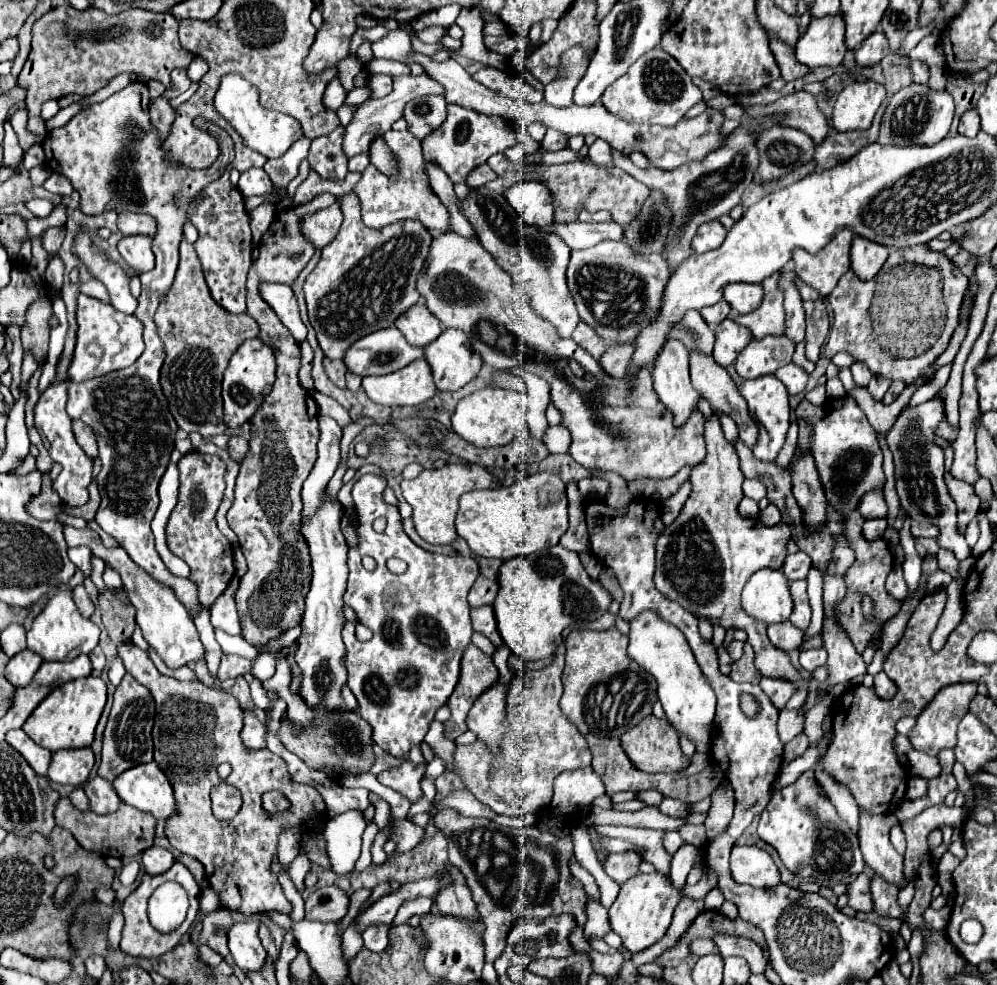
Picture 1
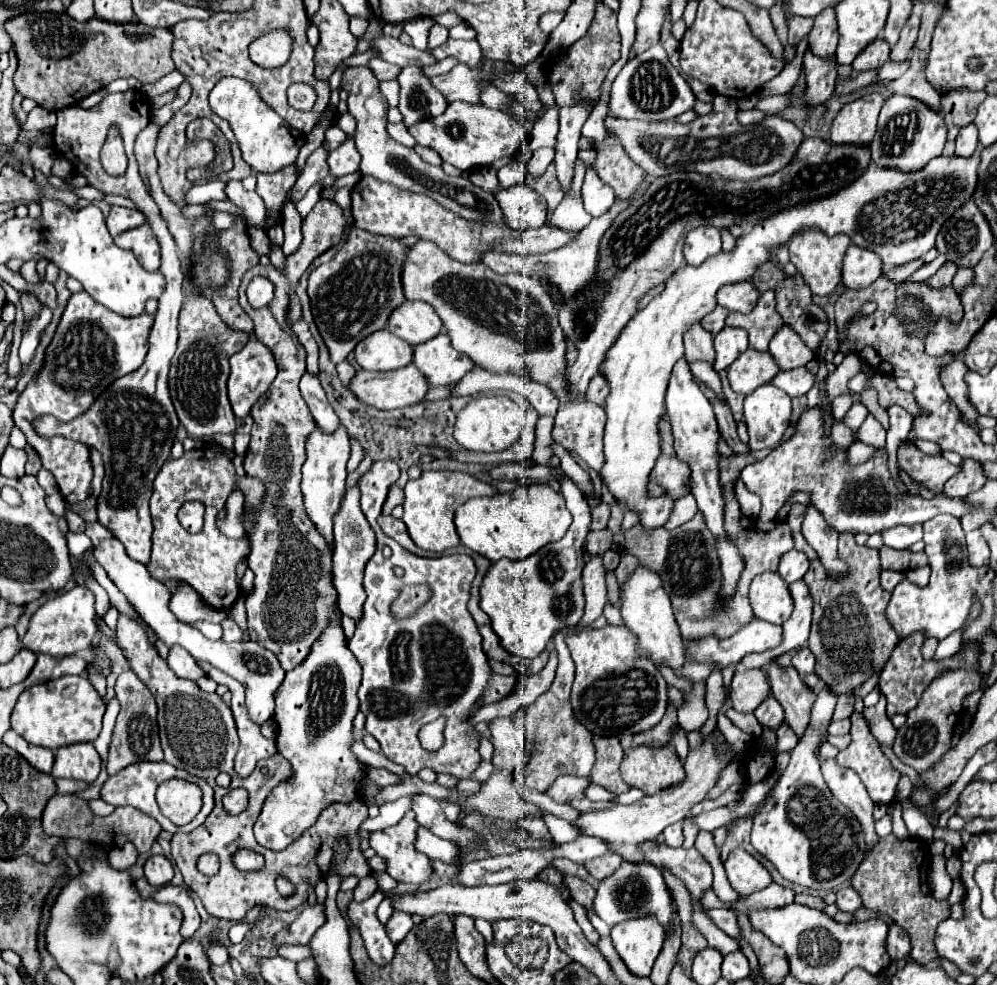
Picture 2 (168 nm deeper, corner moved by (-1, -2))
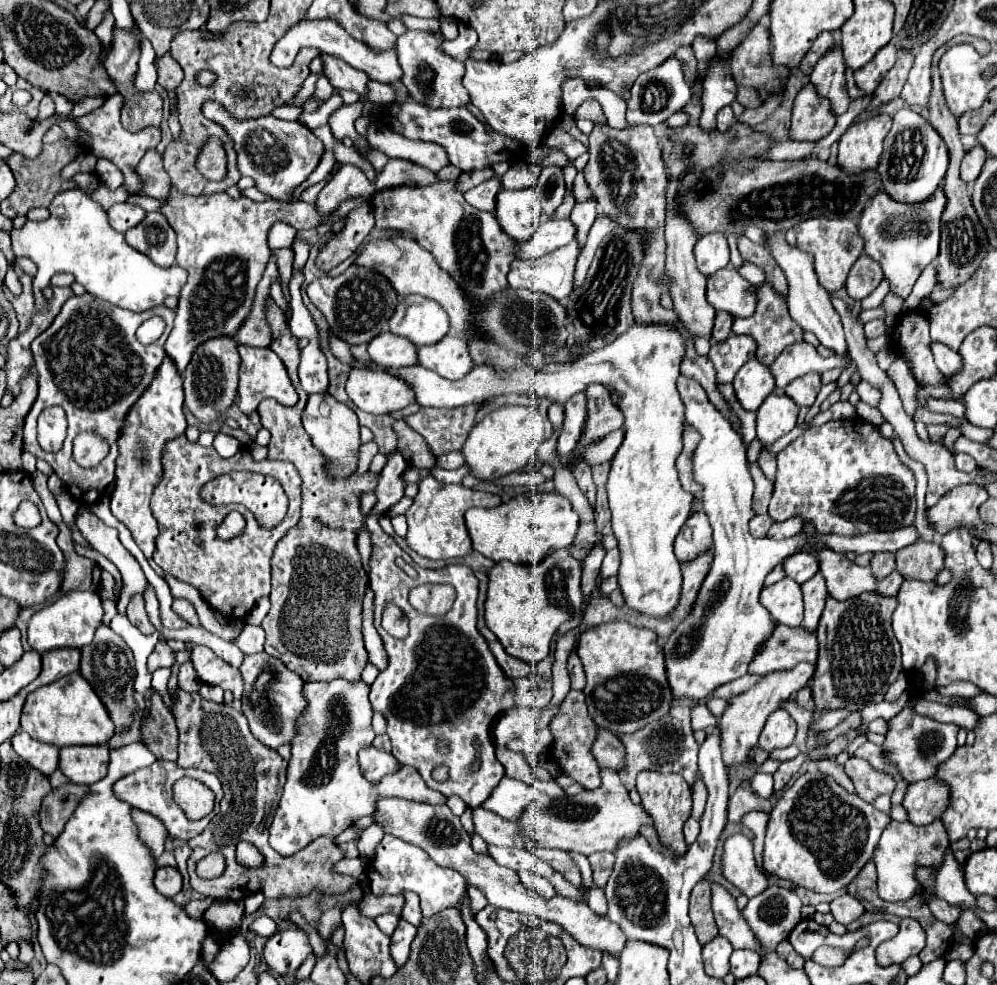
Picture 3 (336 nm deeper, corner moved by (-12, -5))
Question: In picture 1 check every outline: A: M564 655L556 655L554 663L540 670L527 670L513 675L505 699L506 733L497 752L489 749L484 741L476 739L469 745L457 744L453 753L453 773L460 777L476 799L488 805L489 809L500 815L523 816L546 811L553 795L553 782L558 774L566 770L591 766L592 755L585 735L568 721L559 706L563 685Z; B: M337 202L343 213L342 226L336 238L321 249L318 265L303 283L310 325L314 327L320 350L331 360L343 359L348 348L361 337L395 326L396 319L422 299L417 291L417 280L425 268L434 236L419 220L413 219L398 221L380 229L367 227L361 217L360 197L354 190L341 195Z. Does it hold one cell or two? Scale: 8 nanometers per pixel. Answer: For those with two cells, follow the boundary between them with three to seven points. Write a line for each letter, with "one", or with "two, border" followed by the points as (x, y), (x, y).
A: one
B: one

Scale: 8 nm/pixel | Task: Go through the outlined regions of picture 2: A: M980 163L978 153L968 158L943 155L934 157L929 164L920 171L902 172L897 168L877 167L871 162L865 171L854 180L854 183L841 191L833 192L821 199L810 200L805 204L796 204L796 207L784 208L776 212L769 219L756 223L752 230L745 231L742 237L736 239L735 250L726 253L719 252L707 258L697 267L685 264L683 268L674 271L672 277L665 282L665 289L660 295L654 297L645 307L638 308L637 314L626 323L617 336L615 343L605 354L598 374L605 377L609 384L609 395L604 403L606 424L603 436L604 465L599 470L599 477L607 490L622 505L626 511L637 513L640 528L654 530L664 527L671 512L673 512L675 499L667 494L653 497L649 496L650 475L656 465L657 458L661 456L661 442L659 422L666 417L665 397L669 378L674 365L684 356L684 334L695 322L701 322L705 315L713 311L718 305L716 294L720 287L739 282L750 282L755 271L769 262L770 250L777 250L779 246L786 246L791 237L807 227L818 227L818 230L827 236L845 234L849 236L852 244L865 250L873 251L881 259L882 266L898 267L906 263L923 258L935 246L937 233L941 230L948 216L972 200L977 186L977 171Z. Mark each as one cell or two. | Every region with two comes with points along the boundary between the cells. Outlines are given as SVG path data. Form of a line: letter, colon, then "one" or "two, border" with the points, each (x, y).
A: one

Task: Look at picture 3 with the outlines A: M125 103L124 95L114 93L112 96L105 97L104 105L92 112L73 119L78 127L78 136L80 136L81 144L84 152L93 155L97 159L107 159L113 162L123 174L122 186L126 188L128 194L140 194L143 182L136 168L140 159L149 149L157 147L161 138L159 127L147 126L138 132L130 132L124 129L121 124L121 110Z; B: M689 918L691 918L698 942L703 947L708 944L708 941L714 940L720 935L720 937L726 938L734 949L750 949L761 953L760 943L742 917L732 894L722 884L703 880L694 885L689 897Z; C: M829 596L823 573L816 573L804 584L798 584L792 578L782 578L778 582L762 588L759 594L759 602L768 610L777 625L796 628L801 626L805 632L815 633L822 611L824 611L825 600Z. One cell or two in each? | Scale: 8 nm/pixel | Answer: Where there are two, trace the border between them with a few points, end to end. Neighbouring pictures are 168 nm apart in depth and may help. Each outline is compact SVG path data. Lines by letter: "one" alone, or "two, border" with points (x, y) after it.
A: one
B: two, border (709, 882), (710, 906), (719, 934)
C: two, border (801, 585), (800, 590), (804, 606), (801, 625)

